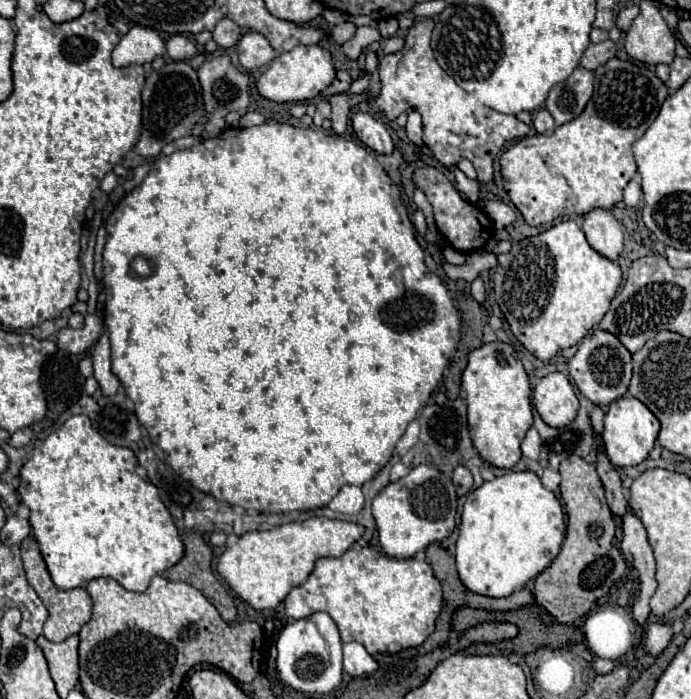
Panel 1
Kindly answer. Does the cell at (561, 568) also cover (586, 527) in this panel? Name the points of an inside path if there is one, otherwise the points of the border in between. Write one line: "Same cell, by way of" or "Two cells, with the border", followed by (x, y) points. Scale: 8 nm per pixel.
Same cell, by way of (574, 549)

